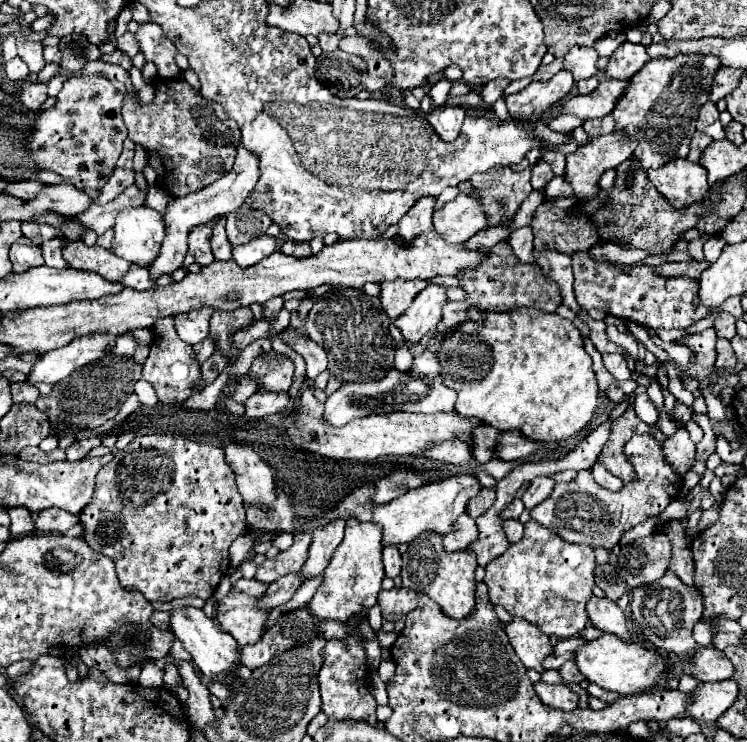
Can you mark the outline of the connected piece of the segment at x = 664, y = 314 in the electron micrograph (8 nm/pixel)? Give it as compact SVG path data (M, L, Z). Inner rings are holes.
M576 252L576 256L572 256L572 270L576 300L584 310L598 308L646 328L688 328L692 322L706 318L706 308L700 308L700 300L696 300L700 288L698 280L686 276L658 276L656 268L644 262L624 270L624 264L608 260L596 262L588 252Z

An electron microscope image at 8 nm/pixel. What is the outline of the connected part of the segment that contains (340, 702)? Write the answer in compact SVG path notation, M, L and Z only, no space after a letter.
M332 638L324 648L324 666L320 670L320 694L322 694L322 712L330 720L346 720L346 722L368 722L376 724L376 700L368 690L368 666L364 644L354 638Z

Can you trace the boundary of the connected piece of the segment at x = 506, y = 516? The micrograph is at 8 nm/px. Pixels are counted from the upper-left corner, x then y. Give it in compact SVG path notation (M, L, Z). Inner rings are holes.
M512 500L502 512L500 512L500 516L502 516L502 520L518 520L518 516L522 514L522 510L524 510L524 504L522 504L522 500Z

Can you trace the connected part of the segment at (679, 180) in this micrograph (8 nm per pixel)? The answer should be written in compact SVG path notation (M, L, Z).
M686 158L672 160L658 170L650 170L648 180L676 210L704 202L710 190L710 186L706 184L704 168Z

